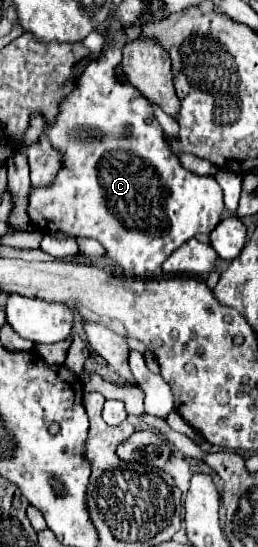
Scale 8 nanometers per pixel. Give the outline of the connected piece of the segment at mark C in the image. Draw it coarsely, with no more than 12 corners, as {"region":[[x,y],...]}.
{"region":[[128,37],[62,102],[64,166],[32,188],[42,232],[94,238],[148,278],[220,222],[186,170],[122,84]]}

